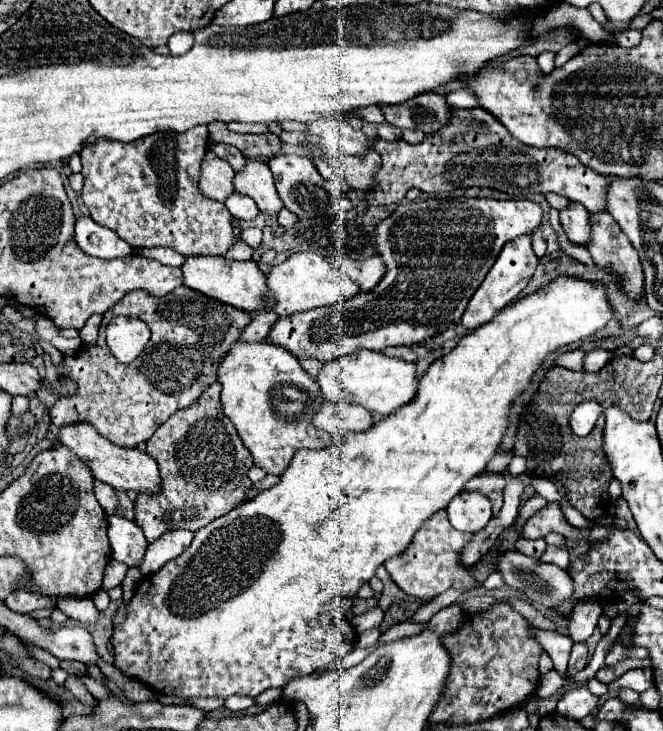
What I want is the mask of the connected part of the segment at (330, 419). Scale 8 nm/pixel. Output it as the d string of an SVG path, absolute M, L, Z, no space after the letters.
M325 402L315 416L315 426L327 430L337 440L347 432L365 432L373 426L373 416L357 404L331 404Z

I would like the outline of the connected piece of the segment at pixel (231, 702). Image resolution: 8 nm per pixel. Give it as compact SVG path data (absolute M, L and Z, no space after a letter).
M231 696L231 698L227 698L225 700L225 706L229 708L229 710L245 710L245 708L249 708L249 706L253 706L255 704L255 698L249 698L249 696Z

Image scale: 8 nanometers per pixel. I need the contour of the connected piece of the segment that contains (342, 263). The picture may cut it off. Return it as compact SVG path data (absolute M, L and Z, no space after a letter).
M337 256L337 258L329 258L329 260L341 272L347 272L357 284L361 284L363 292L371 292L387 272L387 266L379 256L373 256L367 260L351 260L347 256Z

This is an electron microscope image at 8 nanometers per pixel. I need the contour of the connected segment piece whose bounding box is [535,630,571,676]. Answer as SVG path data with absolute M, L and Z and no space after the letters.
M537 630L535 636L539 642L543 642L545 652L551 656L555 670L565 676L569 672L569 652L571 652L571 640L567 636L559 636L557 632L545 632Z

